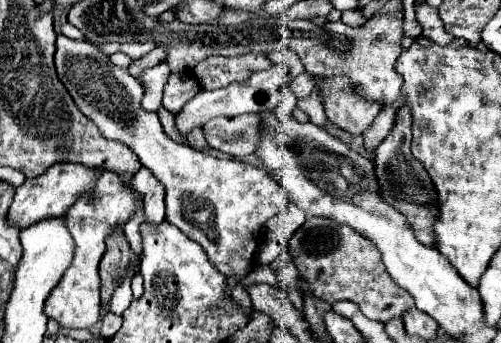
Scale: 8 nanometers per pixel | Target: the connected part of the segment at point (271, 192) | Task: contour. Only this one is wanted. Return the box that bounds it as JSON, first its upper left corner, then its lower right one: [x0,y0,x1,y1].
[56,34,288,278]

